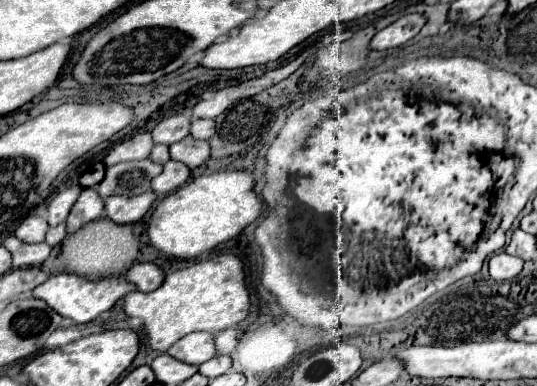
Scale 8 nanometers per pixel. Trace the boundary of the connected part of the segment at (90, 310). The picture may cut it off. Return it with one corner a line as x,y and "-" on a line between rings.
60,273
60,275
52,275
48,277
46,283
38,285
32,295
36,299
42,299
48,303
50,309
54,309
56,313
60,313
62,317
68,317
72,319
76,325
82,325
82,323
90,323
94,321
100,313
108,311
114,307
114,303
118,299
122,299
124,295
128,295
130,291
134,291
136,287
128,281
124,281
122,277
108,277
108,279
100,279
100,281
88,281
84,277
78,277
78,275
66,275
66,273

